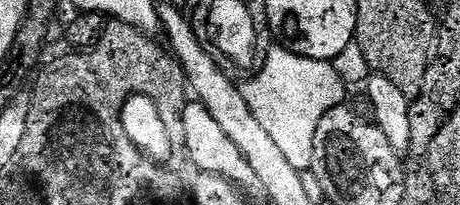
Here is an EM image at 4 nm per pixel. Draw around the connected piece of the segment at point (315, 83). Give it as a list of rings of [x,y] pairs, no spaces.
[[[285,49],[277,50],[267,53],[266,64],[262,63],[257,75],[246,83],[244,94],[248,109],[256,121],[260,121],[268,137],[276,141],[276,149],[284,153],[288,165],[306,173],[312,165],[312,145],[316,141],[320,117],[347,102],[346,83],[333,62],[305,59]]]

